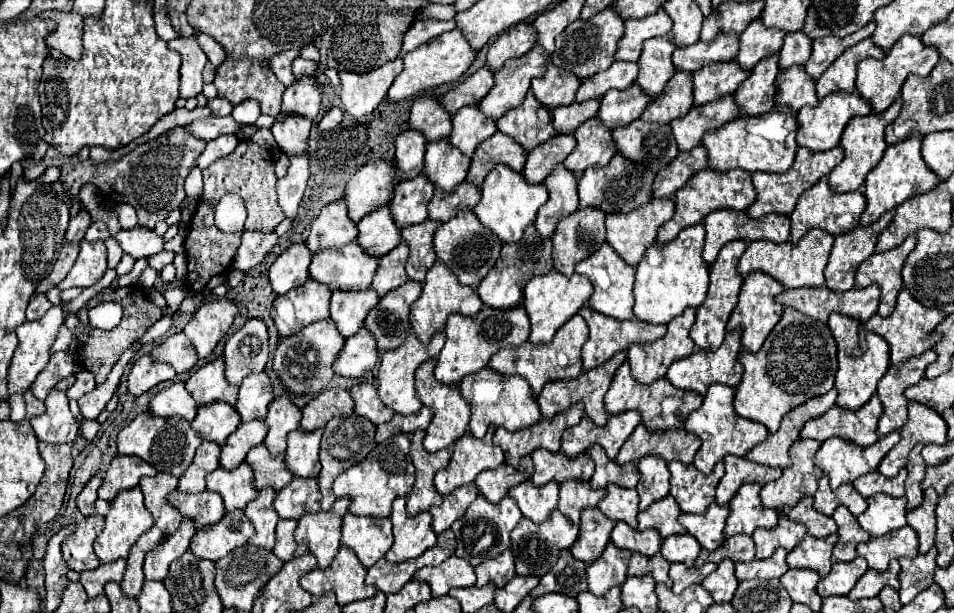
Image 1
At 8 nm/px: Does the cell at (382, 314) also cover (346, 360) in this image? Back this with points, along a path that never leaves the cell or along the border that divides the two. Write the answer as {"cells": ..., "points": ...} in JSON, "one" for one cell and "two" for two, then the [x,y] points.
{"cells":"two","points":[[363,327],[369,330],[371,337],[374,337],[377,349],[379,350],[380,354]]}

